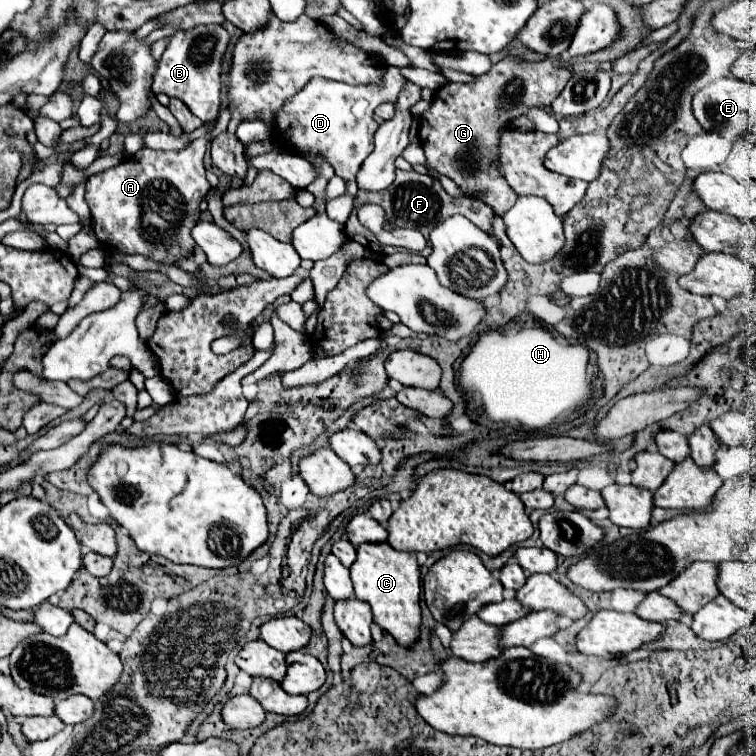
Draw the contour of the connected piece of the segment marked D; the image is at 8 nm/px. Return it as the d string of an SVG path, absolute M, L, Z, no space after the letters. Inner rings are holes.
M387 67L381 89L375 85L347 85L325 77L313 77L291 101L285 101L283 109L279 109L277 135L285 145L295 147L297 155L305 159L319 155L333 167L335 175L353 181L361 163L373 149L373 135L379 127L373 119L373 111L385 99L397 99L403 85L405 77L401 77L397 67Z

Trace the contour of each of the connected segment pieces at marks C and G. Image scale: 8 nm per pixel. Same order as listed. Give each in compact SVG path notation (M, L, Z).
M363 543L357 547L357 559L351 565L351 581L355 597L369 603L373 621L399 641L399 645L413 645L419 641L421 627L421 575L415 553L401 553L391 549L387 543L371 545Z
M505 57L495 63L489 73L475 77L473 83L445 83L443 87L439 87L433 95L431 107L419 119L419 143L425 151L427 167L435 169L441 175L447 175L465 195L487 203L499 217L503 217L503 213L507 213L507 209L511 209L511 205L517 201L517 195L507 185L507 181L499 177L499 165L495 165L495 161L499 161L499 133L503 133L503 129L509 129L509 123L525 115L527 109L549 107L559 97L571 77L571 71L557 67L557 63L559 61L551 57L537 63L525 63L517 57Z

